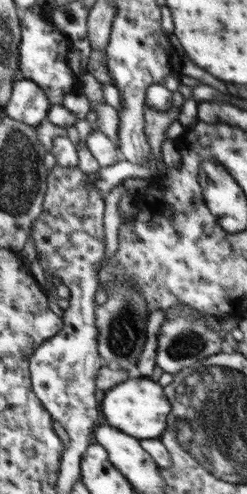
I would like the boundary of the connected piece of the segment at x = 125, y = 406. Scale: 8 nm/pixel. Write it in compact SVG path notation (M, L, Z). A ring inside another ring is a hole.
M129 378L113 386L107 392L107 396L103 396L100 406L109 426L139 440L161 438L161 432L165 430L167 414L171 412L171 406L163 394L163 388L147 378Z

